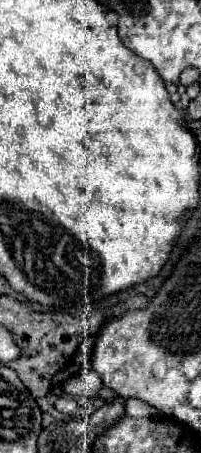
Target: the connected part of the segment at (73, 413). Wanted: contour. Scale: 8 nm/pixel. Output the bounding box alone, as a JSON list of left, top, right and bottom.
[55,397,79,418]

